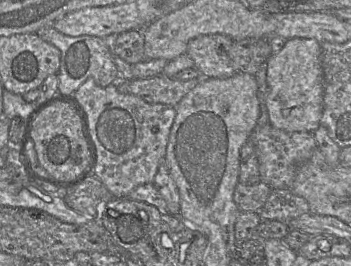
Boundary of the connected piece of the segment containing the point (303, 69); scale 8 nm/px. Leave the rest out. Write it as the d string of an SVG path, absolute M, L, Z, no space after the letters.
M291 38L277 53L267 60L267 96L265 106L269 123L276 129L286 132L311 132L320 126L324 100L324 74L322 69L321 43L316 39Z

